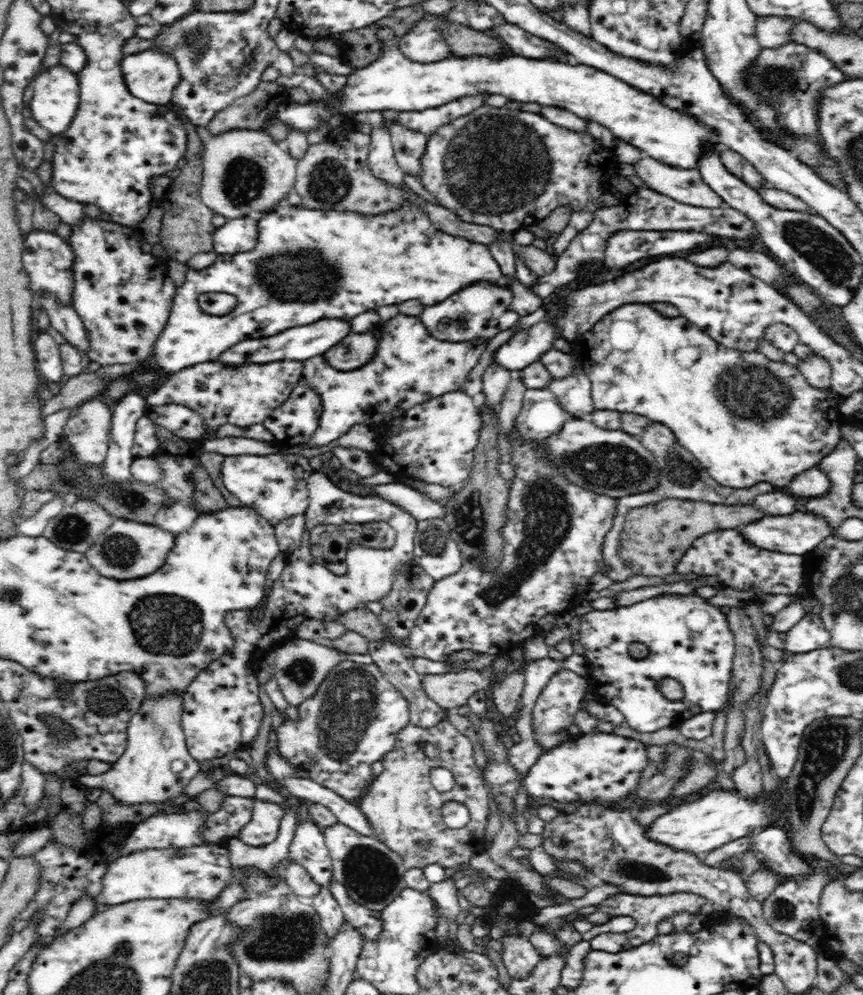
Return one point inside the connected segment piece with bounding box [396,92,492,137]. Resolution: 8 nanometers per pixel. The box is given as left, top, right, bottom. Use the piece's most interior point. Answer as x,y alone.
426,121

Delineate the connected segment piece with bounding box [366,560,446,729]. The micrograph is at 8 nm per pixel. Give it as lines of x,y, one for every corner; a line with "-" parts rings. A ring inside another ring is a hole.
415,560
400,564
396,570
399,573
390,586
390,592
384,594
382,598
378,598
382,610
376,617
380,621
380,625
384,627
383,638
376,641
367,640
366,654
371,656
373,663
380,669
384,678
393,684
408,701
409,724
424,729
432,728
444,720
446,710
426,694
421,683
422,676
418,675
412,667
406,646
411,628
414,628
418,614
426,604
428,591
436,580
424,571

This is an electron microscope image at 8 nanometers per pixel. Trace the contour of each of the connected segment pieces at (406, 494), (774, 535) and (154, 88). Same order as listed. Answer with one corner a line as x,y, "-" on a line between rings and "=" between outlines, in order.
404,481
374,485
374,492
384,500
408,510
418,521
443,519
447,513
446,506
442,503
428,499
423,492
410,487
=
796,511
788,516
765,515
761,519
748,523
741,533
746,540
753,542
774,552
786,554
797,554
806,556
809,551
814,550
825,538
832,536
835,530
830,528
828,521
823,516
806,511
=
152,49
125,56
121,60
120,68
122,77
124,77
124,85
126,85
126,89
130,91
130,94
149,103
168,105
172,90
180,82
176,61
166,57
166,53
152,51

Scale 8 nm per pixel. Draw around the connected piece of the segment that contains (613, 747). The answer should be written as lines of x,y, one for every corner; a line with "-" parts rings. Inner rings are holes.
601,731
581,733
542,754
528,769
522,785
533,805
546,803
547,800
564,803
580,801
580,804
617,803
634,795
648,763
647,745
641,741

